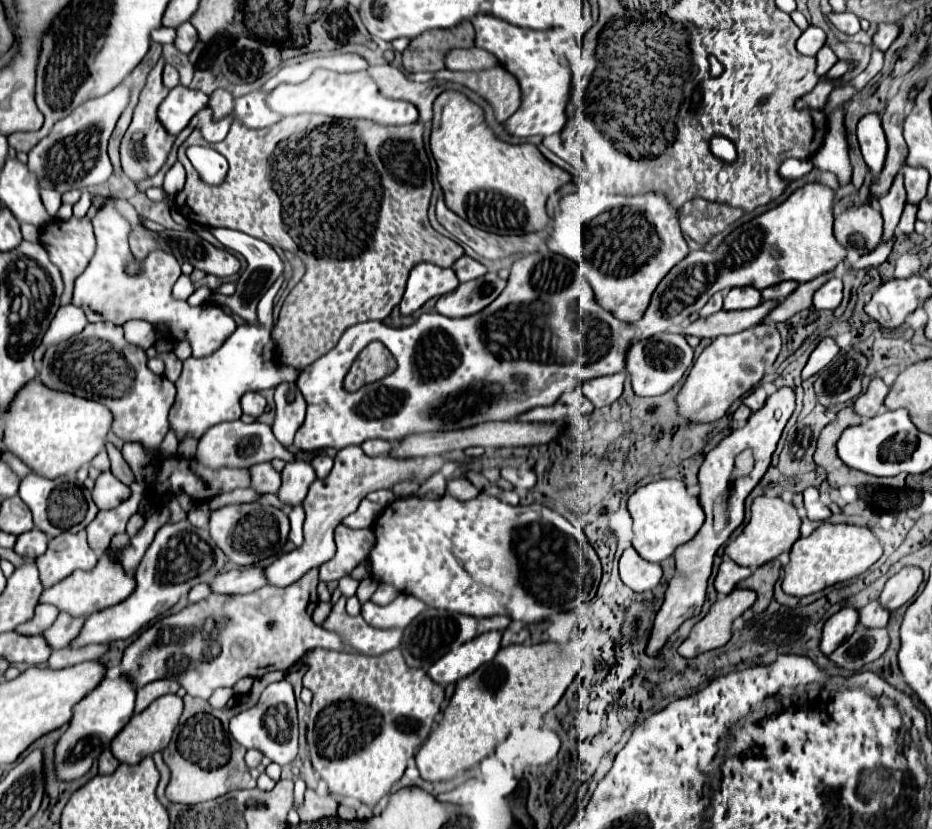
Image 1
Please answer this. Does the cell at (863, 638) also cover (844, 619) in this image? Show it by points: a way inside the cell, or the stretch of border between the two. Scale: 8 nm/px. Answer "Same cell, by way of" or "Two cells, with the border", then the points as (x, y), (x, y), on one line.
Two cells, with the border (829, 656), (844, 641), (847, 641), (848, 637), (854, 634), (859, 624)

